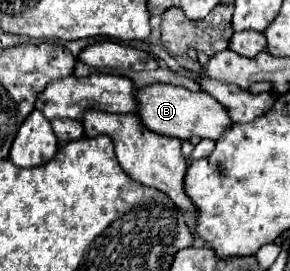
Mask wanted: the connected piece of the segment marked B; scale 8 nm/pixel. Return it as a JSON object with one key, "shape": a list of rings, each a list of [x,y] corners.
{"shape":[[[148,85],[144,87],[144,111],[138,111],[140,119],[144,119],[146,127],[150,131],[156,131],[160,135],[168,135],[168,137],[178,137],[178,139],[190,139],[192,135],[196,137],[206,137],[206,139],[220,139],[228,129],[232,129],[232,119],[228,109],[218,103],[210,93],[206,91],[188,91],[184,87],[174,87],[174,85]]]}

